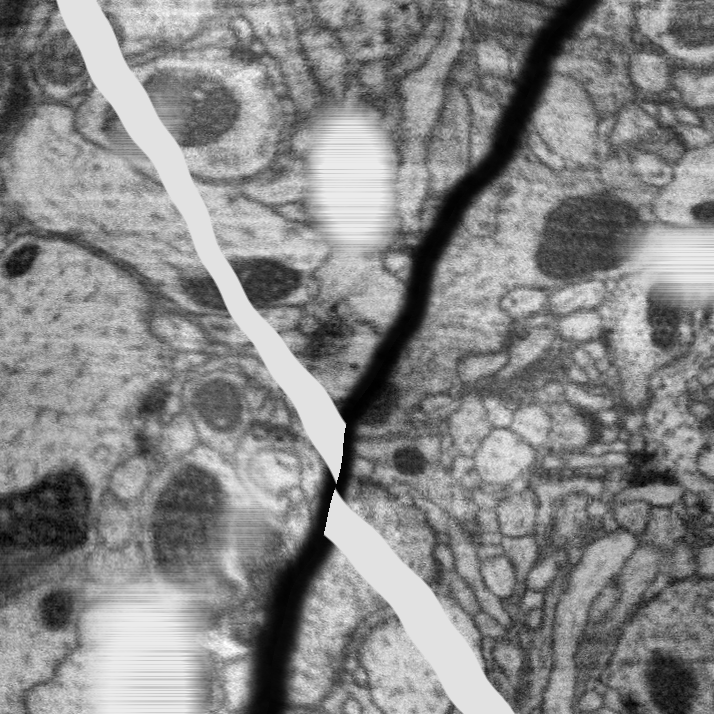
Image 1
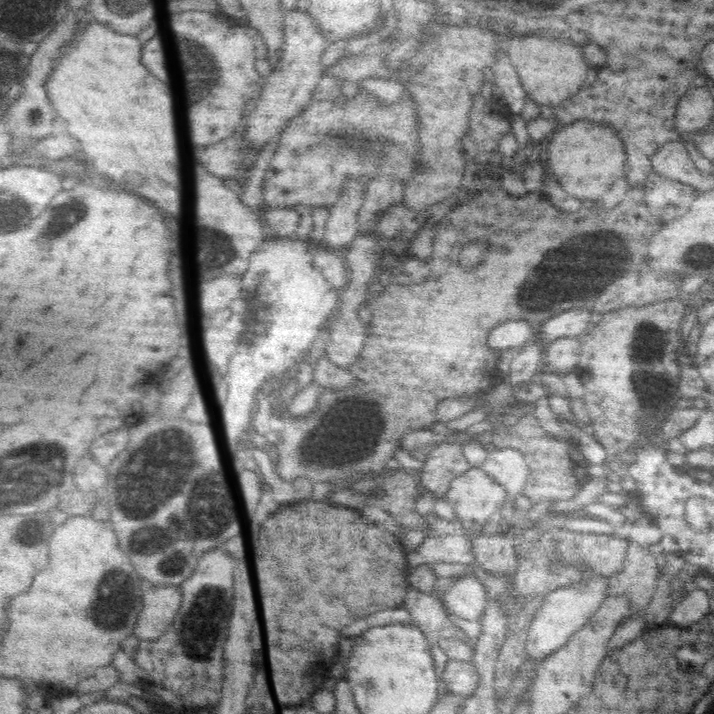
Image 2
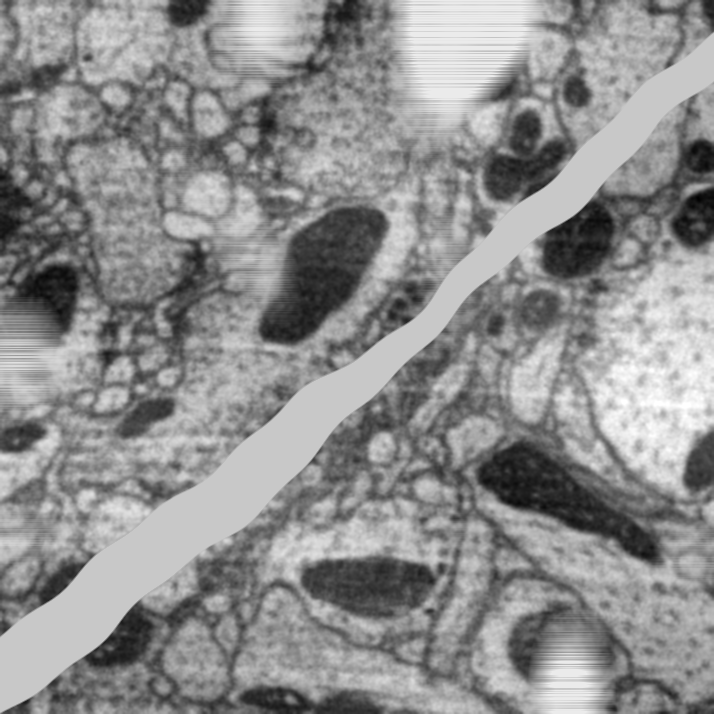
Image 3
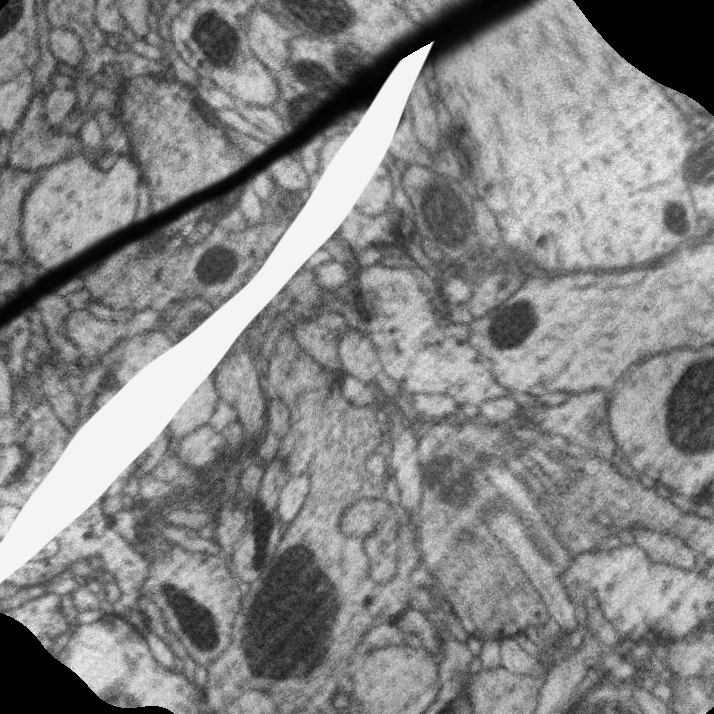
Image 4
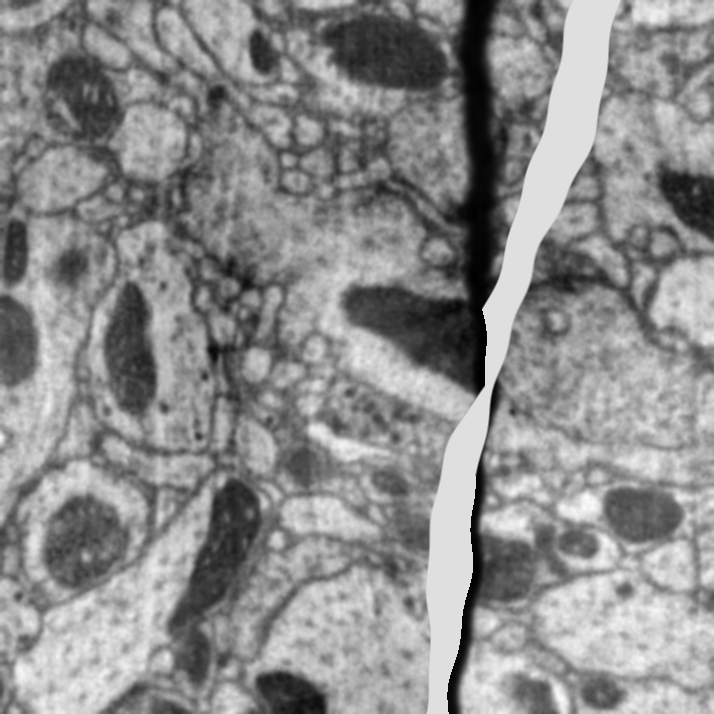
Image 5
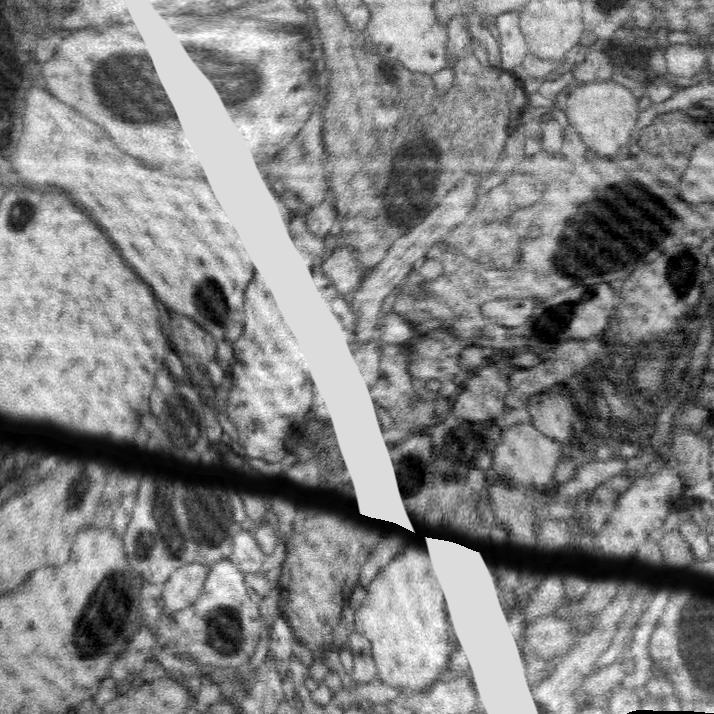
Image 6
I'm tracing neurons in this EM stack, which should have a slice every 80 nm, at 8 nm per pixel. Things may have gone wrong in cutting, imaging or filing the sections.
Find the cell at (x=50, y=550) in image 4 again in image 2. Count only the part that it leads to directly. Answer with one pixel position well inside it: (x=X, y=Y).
(x=704, y=515)

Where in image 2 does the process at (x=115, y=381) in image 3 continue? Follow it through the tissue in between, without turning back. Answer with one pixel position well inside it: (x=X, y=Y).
(x=562, y=356)

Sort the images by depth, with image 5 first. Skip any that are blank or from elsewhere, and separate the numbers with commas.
5, 3, 2, 1, 4, 6

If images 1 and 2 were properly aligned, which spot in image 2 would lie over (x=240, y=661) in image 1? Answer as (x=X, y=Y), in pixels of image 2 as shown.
(x=158, y=586)

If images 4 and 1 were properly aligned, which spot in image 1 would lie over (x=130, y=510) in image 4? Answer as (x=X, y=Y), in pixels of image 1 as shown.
(x=623, y=422)

